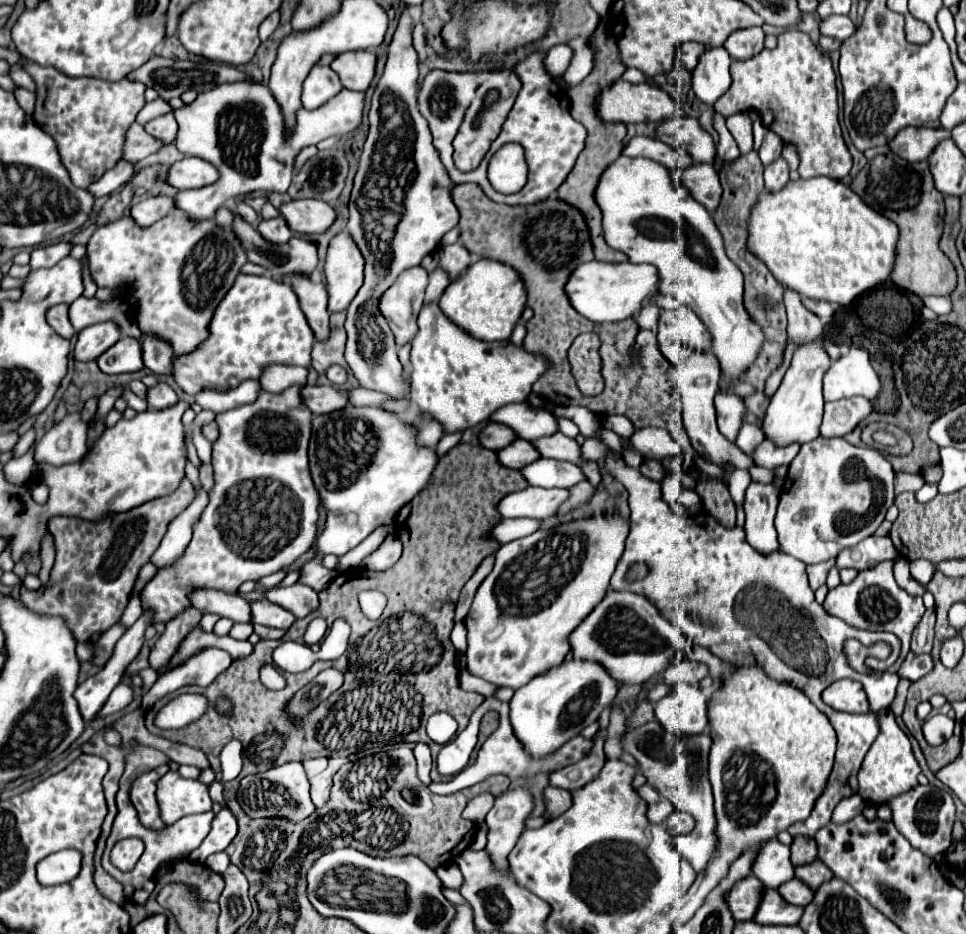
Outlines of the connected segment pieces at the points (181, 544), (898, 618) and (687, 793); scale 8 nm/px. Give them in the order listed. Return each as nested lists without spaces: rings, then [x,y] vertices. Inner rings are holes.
[[[204,489],[196,491],[196,499],[192,501],[192,505],[168,525],[168,533],[164,535],[156,553],[152,555],[151,563],[156,564],[156,567],[166,567],[178,561],[178,557],[182,557],[182,553],[186,551],[186,545],[190,543],[194,521],[198,521],[198,517],[202,515],[206,501],[208,501],[208,493]]]
[[[876,565],[872,569],[860,571],[852,583],[838,585],[836,589],[830,589],[826,595],[826,601],[824,601],[824,609],[826,609],[826,613],[830,613],[830,615],[834,615],[852,627],[858,627],[858,629],[898,633],[904,649],[902,649],[898,661],[890,667],[892,673],[896,673],[900,669],[902,661],[906,659],[906,653],[910,651],[912,631],[926,611],[922,597],[908,595],[904,589],[898,587],[898,583],[894,581],[894,575],[892,575],[892,565]]]
[[[652,721],[624,735],[622,745],[628,753],[636,757],[638,767],[648,779],[648,783],[662,797],[672,801],[676,809],[686,811],[696,819],[694,831],[688,835],[674,837],[674,845],[696,873],[704,873],[706,865],[710,865],[710,857],[714,857],[714,849],[718,849],[718,837],[714,837],[714,797],[708,779],[708,755],[712,745],[710,733],[674,737],[672,733],[666,733],[658,721]]]

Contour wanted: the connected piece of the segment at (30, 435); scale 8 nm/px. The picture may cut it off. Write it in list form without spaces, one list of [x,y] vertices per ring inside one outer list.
[[[30,429],[26,435],[20,437],[20,441],[16,443],[16,447],[12,449],[12,457],[22,457],[24,453],[28,453],[28,449],[32,447],[32,443],[34,443],[34,431]]]

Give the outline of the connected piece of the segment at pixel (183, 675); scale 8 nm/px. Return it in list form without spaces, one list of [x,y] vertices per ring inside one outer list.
[[[210,647],[210,649],[200,651],[198,655],[194,655],[186,663],[182,663],[178,669],[166,671],[162,677],[158,677],[154,687],[144,695],[142,709],[150,709],[158,699],[162,699],[164,695],[168,695],[184,685],[208,687],[226,667],[230,667],[230,663],[232,663],[230,653],[226,653],[222,649]]]

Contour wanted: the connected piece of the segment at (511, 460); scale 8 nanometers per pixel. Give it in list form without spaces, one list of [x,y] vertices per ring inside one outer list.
[[[514,441],[512,445],[508,445],[506,449],[498,451],[498,459],[502,465],[510,467],[510,469],[522,469],[534,461],[538,461],[538,449],[534,449],[534,445],[530,445],[530,441]]]

